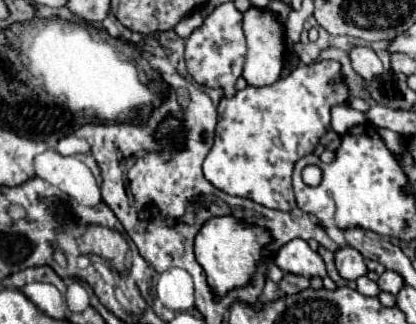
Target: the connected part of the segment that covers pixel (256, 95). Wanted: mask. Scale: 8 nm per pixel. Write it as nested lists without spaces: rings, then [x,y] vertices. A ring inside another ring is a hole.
[[[338,60],[300,64],[272,86],[246,86],[232,98],[222,96],[218,104],[216,140],[204,160],[204,176],[232,196],[250,198],[262,206],[290,212],[296,208],[292,190],[294,164],[314,152],[330,128],[332,106],[348,106],[348,98],[350,92]],[[274,138],[280,138],[284,144],[276,146]]]

